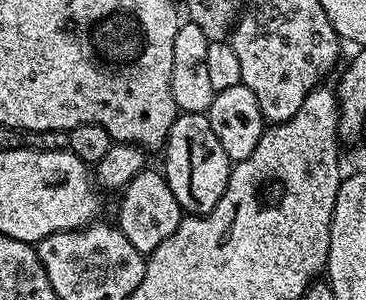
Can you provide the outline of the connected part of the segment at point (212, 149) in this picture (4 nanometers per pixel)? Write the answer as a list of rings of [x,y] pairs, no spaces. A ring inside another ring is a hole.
[[[177,115],[170,127],[170,135],[164,141],[162,156],[164,178],[170,183],[170,191],[174,191],[174,199],[178,199],[185,214],[204,217],[218,207],[218,199],[222,199],[222,191],[226,191],[226,183],[232,174],[233,162],[229,161],[222,143],[218,143],[218,135],[214,135],[214,127],[210,127],[207,115]]]

